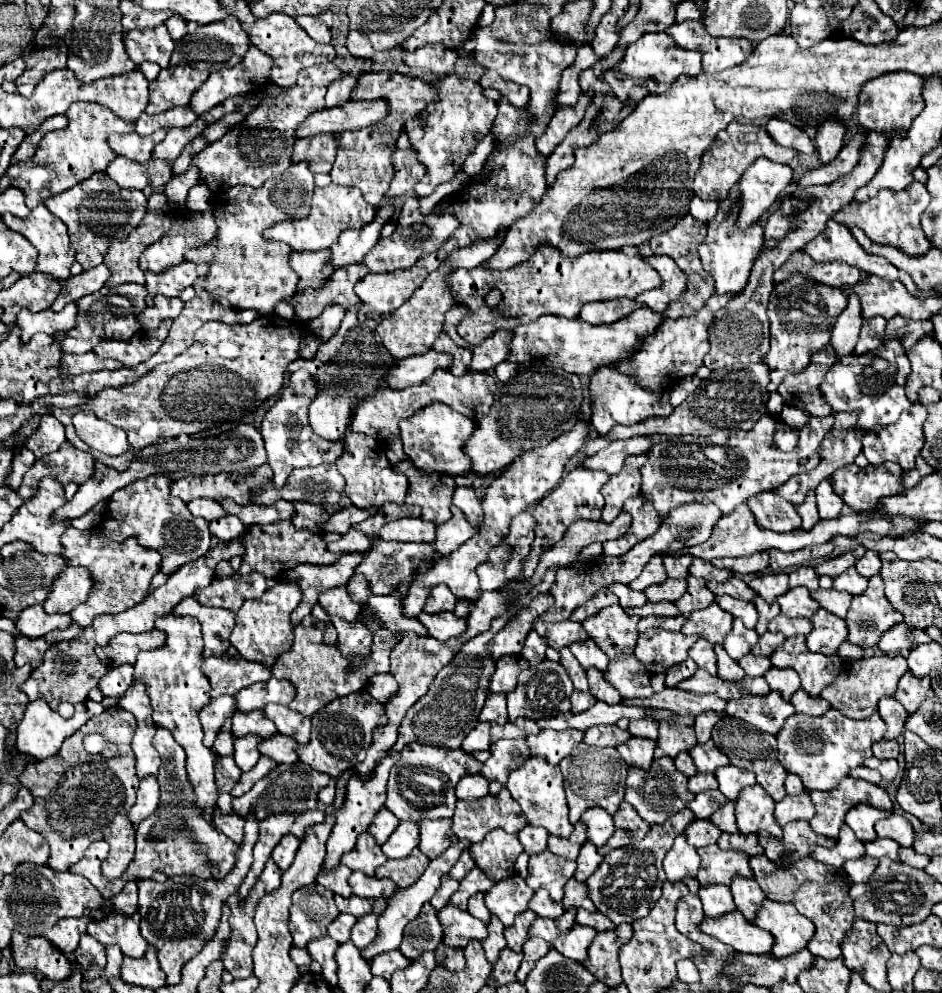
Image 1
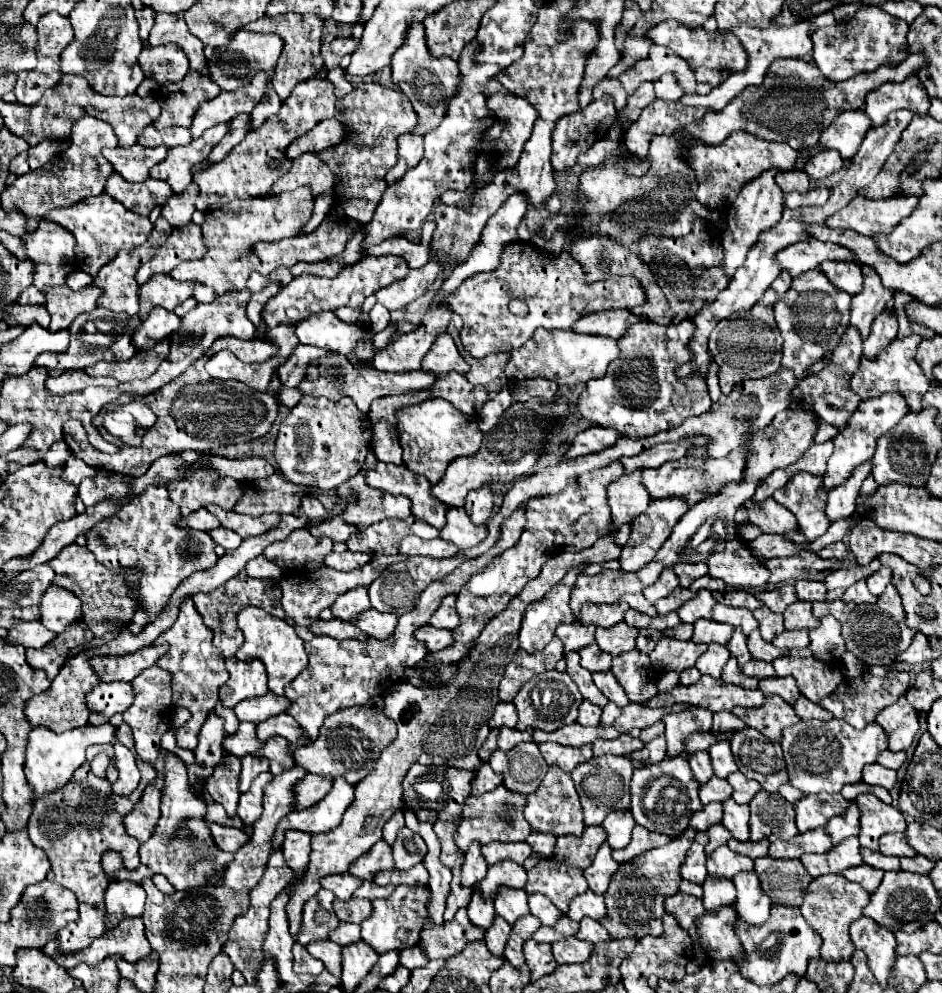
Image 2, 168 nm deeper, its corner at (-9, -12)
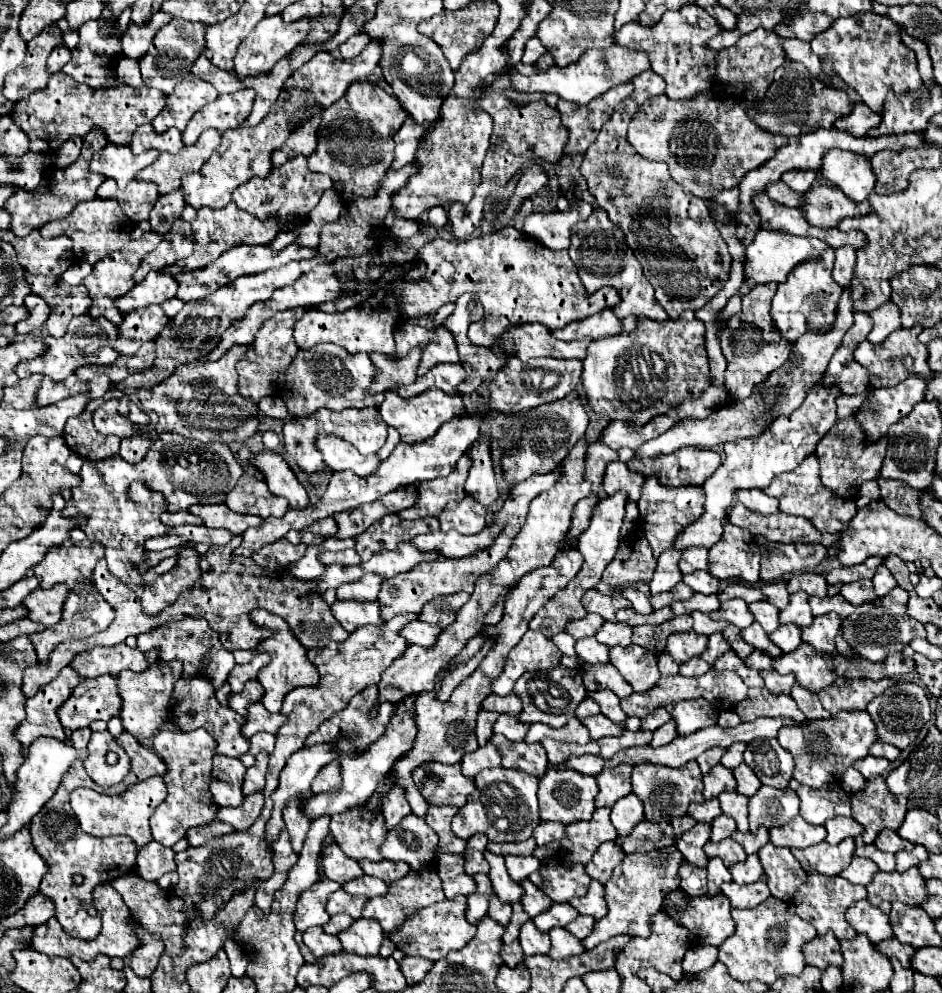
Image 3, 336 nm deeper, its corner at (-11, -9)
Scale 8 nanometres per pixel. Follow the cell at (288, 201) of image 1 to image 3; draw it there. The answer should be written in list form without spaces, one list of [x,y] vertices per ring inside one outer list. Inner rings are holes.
[[[229,203],[223,209],[199,209],[195,221],[191,221],[191,233],[193,233],[193,241],[195,241],[193,255],[175,263],[179,269],[185,269],[185,271],[199,269],[199,265],[203,267],[205,263],[219,257],[223,251],[231,249],[233,245],[239,245],[239,243],[249,243],[249,245],[269,243],[279,233],[279,225],[273,219],[267,221],[267,223],[261,223],[257,217],[251,217],[249,213],[237,209],[235,203]]]

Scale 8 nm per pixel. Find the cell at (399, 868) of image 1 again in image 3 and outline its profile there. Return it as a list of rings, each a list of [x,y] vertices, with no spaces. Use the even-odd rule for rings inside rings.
[[[363,859],[363,863],[359,863],[359,865],[361,865],[361,869],[365,871],[365,875],[379,877],[379,879],[385,881],[385,883],[397,881],[399,877],[405,877],[407,871],[409,871],[409,867],[407,867],[403,861],[387,861],[387,859],[377,861],[377,863]]]

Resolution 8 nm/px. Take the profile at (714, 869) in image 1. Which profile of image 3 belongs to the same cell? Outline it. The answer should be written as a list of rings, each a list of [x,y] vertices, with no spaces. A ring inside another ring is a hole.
[[[727,837],[723,841],[717,841],[717,843],[707,841],[703,851],[707,853],[707,857],[721,857],[727,867],[731,867],[731,865],[735,865],[739,861],[745,861],[745,857],[747,857],[743,847],[737,841],[733,841],[731,837]]]

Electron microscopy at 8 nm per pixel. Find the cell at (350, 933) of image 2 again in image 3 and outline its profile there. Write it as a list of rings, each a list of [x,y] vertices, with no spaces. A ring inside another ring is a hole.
[[[339,913],[339,915],[333,915],[325,925],[323,929],[329,933],[329,935],[339,935],[341,931],[345,931],[349,925],[351,925],[353,917],[347,917],[347,913]]]

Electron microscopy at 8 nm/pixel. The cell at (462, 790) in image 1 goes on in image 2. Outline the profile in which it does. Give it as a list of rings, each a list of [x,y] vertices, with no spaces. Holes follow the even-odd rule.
[[[485,762],[477,772],[477,780],[473,780],[473,788],[471,788],[471,796],[481,796],[485,792],[495,790],[499,784],[503,784],[501,776],[497,776],[497,772],[493,772],[489,768],[489,764]]]

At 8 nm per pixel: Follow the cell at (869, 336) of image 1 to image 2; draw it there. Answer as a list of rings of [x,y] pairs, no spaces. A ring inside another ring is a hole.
[[[881,312],[871,326],[871,334],[863,342],[863,356],[867,360],[875,360],[877,354],[889,348],[895,338],[897,338],[897,318],[887,316],[887,312]]]

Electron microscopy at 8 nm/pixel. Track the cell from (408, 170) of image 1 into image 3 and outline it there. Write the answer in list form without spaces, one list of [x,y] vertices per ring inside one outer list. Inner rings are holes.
[[[411,117],[405,119],[403,127],[399,129],[399,133],[395,133],[393,141],[395,141],[395,161],[393,161],[393,169],[401,169],[403,165],[411,163],[411,159],[415,159],[417,147],[419,147],[419,137],[425,133],[425,125],[415,123]]]

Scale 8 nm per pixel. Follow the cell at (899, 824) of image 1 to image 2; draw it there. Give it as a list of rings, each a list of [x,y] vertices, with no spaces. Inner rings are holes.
[[[897,832],[897,834],[887,834],[887,836],[881,836],[879,840],[881,844],[881,852],[883,854],[889,854],[889,856],[915,856],[917,852],[913,848],[909,848],[909,842],[905,838],[905,834]]]

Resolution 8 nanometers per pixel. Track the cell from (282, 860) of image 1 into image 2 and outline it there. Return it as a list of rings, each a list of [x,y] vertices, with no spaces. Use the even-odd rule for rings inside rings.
[[[285,832],[285,842],[283,842],[283,854],[287,866],[295,872],[301,874],[305,872],[309,864],[309,840],[311,836],[305,832]]]

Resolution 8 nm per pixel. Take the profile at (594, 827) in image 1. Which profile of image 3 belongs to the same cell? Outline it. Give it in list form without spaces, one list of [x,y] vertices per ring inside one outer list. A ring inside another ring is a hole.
[[[635,793],[619,799],[611,809],[611,823],[621,837],[625,837],[625,833],[629,833],[633,825],[639,823],[641,819],[643,819],[643,803]]]

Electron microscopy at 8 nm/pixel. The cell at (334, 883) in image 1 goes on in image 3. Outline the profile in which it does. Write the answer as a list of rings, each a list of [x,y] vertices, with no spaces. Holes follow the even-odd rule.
[[[327,845],[323,849],[323,871],[325,877],[331,877],[333,881],[349,881],[351,877],[359,877],[363,875],[363,869],[359,867],[359,863],[351,857],[347,857],[337,845]]]

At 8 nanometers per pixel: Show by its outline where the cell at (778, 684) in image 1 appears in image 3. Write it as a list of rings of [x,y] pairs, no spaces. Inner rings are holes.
[[[763,671],[761,677],[765,679],[765,685],[767,685],[767,689],[771,693],[785,693],[785,695],[789,695],[791,687],[795,683],[795,677],[791,677],[791,673],[789,675],[779,675],[775,671]]]

